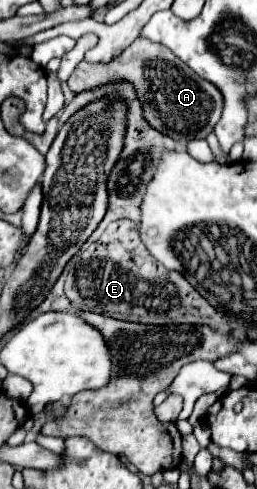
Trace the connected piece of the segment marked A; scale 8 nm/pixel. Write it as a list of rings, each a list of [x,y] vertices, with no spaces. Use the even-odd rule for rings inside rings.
[[[136,39],[110,63],[80,61],[70,75],[68,85],[74,93],[80,93],[106,81],[132,81],[144,103],[146,121],[160,133],[182,143],[190,139],[204,139],[214,129],[222,113],[222,95],[218,95],[218,89],[208,81],[198,79],[198,75],[170,49],[148,39]]]

